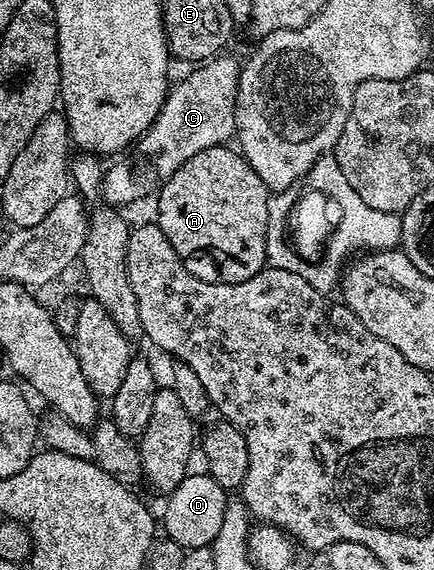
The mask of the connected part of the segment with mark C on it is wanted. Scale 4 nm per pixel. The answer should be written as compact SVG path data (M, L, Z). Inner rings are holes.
M226 54L218 55L212 59L208 59L207 62L194 67L194 70L191 74L187 75L176 87L175 85L168 91L167 98L163 101L161 112L158 113L158 116L155 117L154 124L151 125L150 129L146 131L138 139L135 145L130 149L128 153L129 158L125 158L117 163L115 163L112 167L109 166L104 171L104 178L102 188L100 190L100 195L102 201L106 205L111 205L116 208L124 208L123 206L127 204L131 204L141 198L145 198L149 195L151 197L156 195L160 188L162 188L165 183L172 178L173 173L177 172L178 168L181 168L183 164L189 159L192 159L193 156L197 155L199 152L203 152L205 148L211 148L219 145L224 145L227 141L232 139L232 136L235 134L235 124L236 124L236 94L239 92L239 71L241 69L241 64L239 60L235 60L229 56L225 56Z

